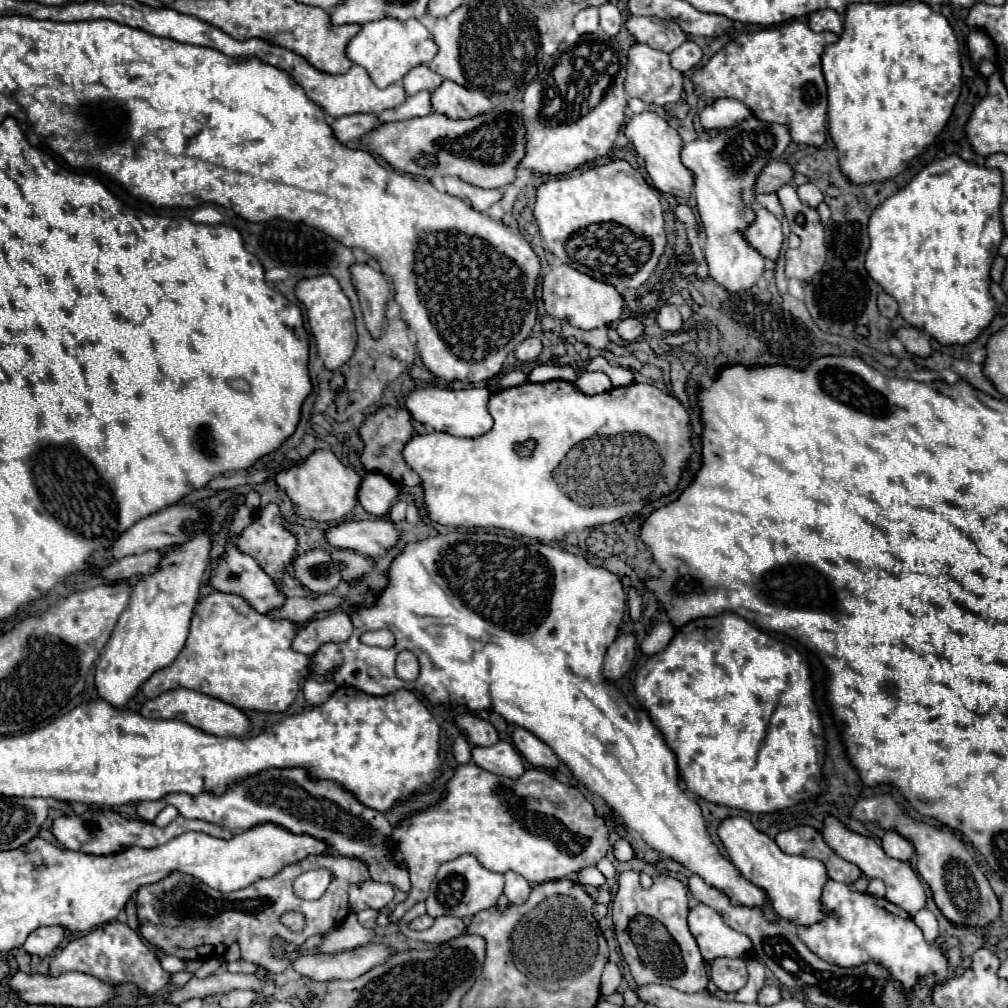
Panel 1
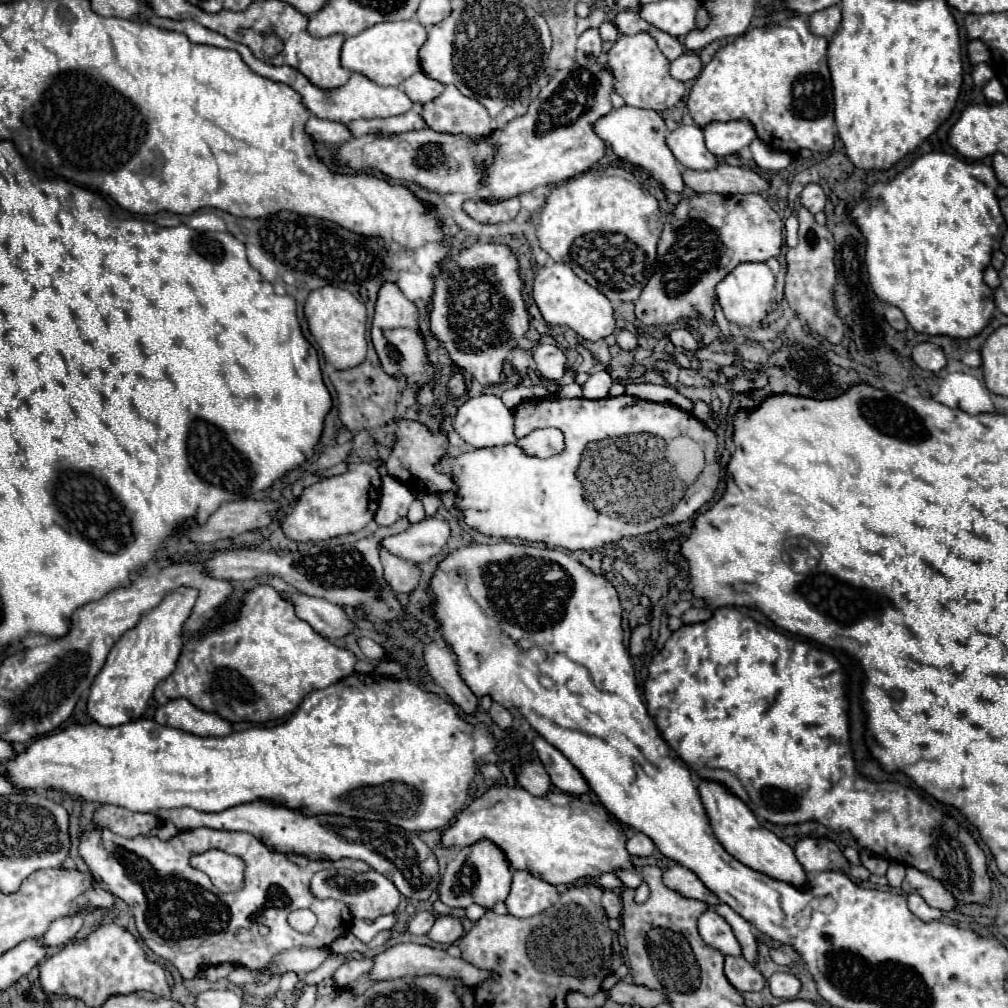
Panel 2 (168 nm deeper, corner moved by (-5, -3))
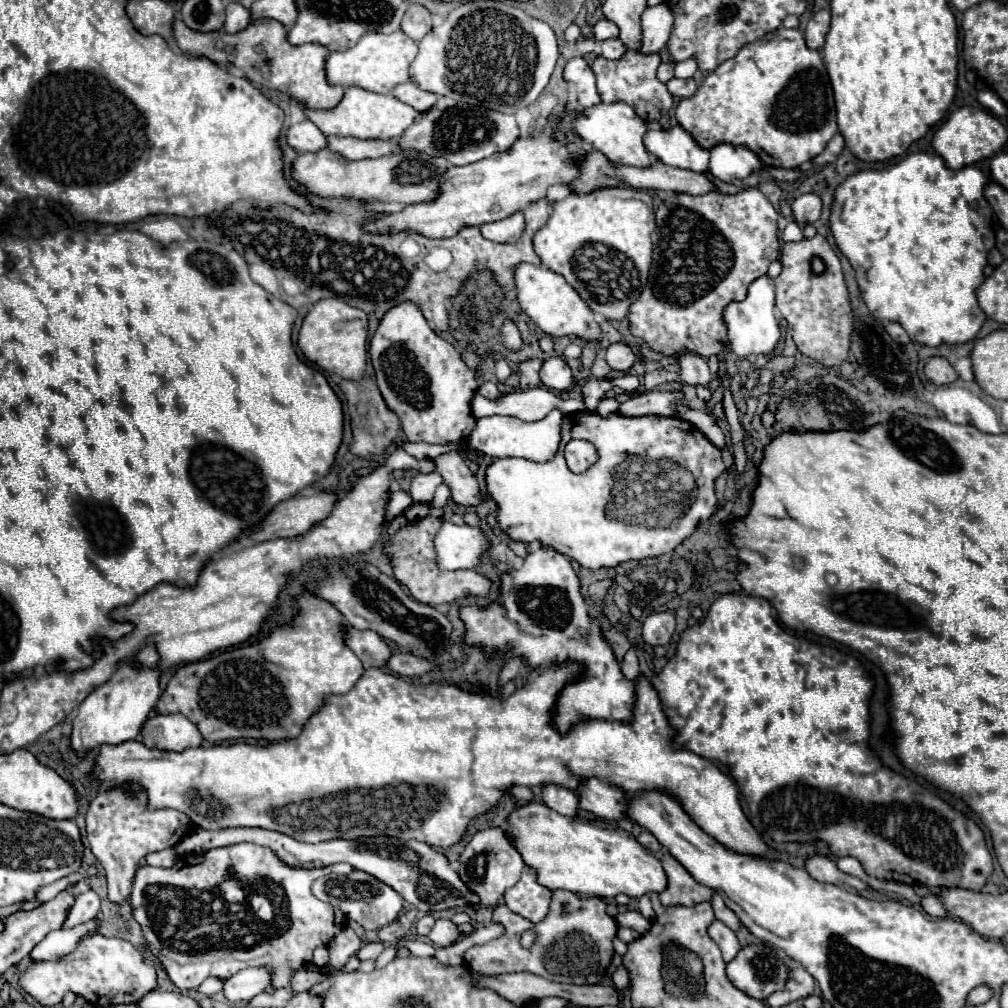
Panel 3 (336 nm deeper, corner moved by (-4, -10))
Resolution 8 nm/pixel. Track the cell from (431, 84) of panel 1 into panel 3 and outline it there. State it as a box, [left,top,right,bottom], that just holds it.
[393,81,437,111]

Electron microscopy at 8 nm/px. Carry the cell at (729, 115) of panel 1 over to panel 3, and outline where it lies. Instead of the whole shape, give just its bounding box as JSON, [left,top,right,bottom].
[709,143,763,183]

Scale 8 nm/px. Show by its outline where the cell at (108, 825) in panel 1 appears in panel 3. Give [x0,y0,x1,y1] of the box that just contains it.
[129,843,353,989]

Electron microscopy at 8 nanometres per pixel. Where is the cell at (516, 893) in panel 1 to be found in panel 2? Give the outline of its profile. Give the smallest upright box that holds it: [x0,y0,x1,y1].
[504,872,560,918]

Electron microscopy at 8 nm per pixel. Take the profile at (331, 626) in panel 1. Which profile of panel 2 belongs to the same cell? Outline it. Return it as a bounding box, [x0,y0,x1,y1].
[358,638,386,660]

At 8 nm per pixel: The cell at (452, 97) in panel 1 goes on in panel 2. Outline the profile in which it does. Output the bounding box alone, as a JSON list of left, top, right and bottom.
[422,86,516,140]

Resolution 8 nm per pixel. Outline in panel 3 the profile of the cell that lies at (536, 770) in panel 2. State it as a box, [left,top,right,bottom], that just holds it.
[541,785,577,815]

